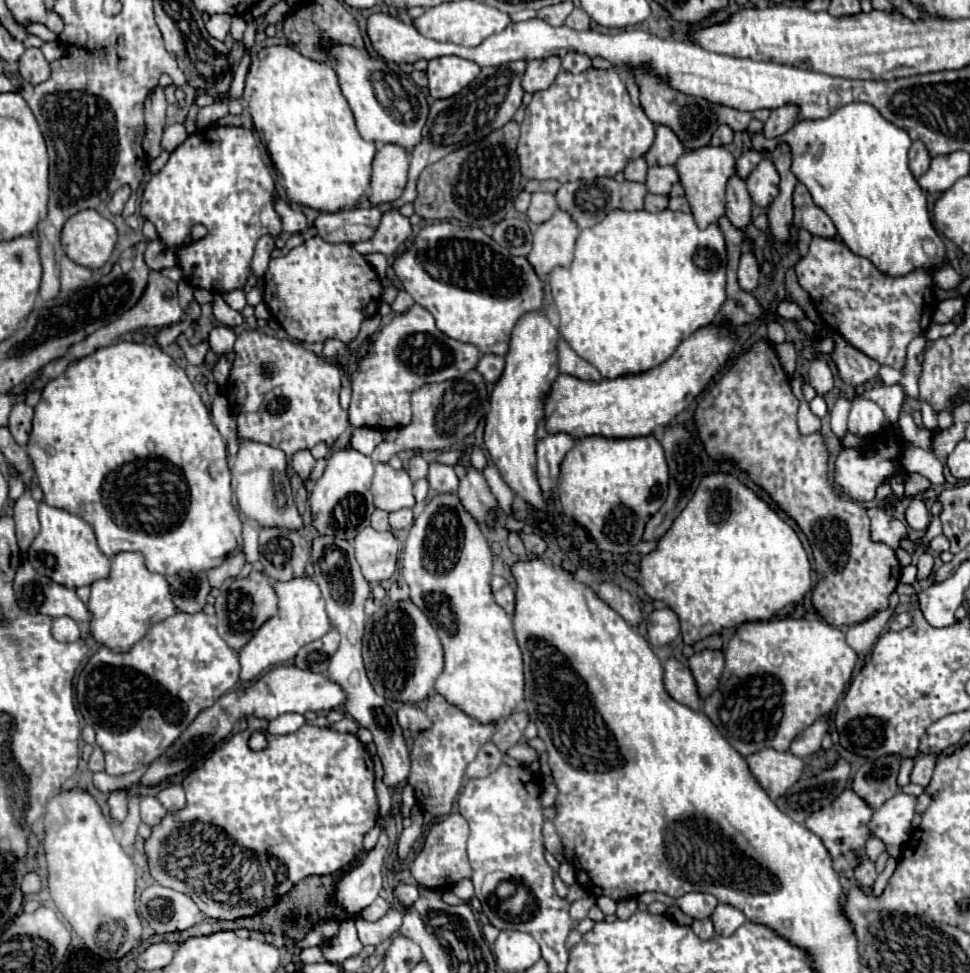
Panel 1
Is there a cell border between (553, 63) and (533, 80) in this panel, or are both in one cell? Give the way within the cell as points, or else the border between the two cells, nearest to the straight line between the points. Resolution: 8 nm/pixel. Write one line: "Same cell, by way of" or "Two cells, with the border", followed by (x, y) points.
Same cell, by way of (547, 77)

